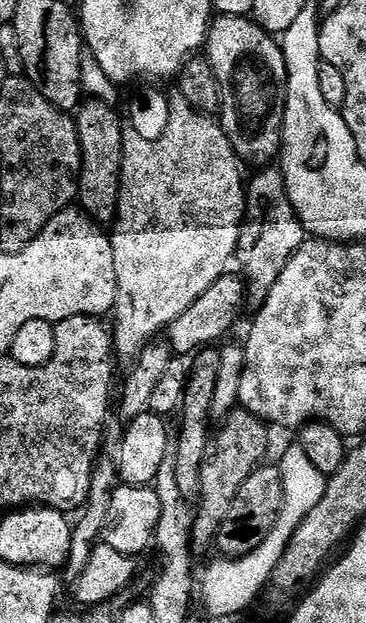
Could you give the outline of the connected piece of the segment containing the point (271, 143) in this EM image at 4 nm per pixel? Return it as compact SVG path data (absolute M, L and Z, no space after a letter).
M216 16L207 32L205 56L211 64L213 75L221 87L223 107L221 124L229 143L233 143L235 153L244 162L252 161L255 167L263 167L280 156L283 148L283 120L287 106L287 68L282 44L272 34L267 33L250 16Z

